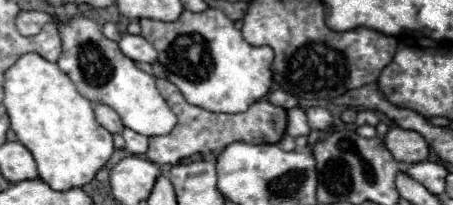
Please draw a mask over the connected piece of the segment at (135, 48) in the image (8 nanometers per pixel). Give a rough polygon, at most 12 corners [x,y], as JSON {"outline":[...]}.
{"outline":[[124,34],[118,46],[130,60],[152,64],[158,52],[142,36]]}

